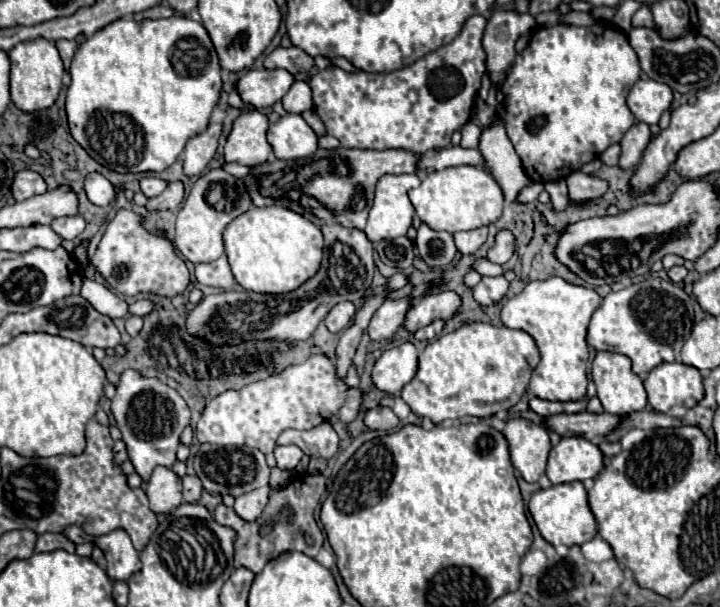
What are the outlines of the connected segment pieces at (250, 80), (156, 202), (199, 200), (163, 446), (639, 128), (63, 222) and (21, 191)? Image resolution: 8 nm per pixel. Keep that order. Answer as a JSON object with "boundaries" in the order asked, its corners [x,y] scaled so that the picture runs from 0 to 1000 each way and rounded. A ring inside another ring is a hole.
{"boundaries":[[[[344,115],[328,138],[328,148],[339,171],[353,175],[356,181],[383,171],[406,142],[408,125],[397,115]]],[[[239,300],[239,303],[233,303],[233,310],[222,323],[208,326],[203,343],[206,346],[242,346],[253,336],[253,329],[256,329],[253,300]]],[[[311,277],[292,280],[281,293],[272,297],[264,323],[258,326],[253,346],[247,349],[244,359],[244,409],[253,415],[256,425],[261,425],[269,435],[278,432],[297,432],[311,418],[311,402],[308,402],[308,382],[314,369],[319,369],[328,356],[344,349],[350,339],[344,310],[336,293],[322,290]]],[[[175,610],[156,656],[156,682],[169,712],[178,755],[200,794],[208,791],[217,768],[239,771],[250,731],[247,722],[264,699],[264,675],[242,639],[225,633],[219,623],[197,623],[189,610]]],[[[894,201],[881,204],[864,227],[861,241],[864,241],[864,254],[861,254],[861,277],[872,280],[881,277],[883,267],[889,264],[892,247],[897,244],[897,237],[903,234],[903,211]]],[[[89,356],[72,362],[72,379],[89,395],[106,395],[117,382],[117,359],[114,356]]],[[[39,277],[22,283],[22,293],[17,300],[17,323],[22,333],[39,329],[39,326],[61,320],[61,316],[67,316],[67,303],[61,300],[61,293],[53,283],[44,283]]]]}

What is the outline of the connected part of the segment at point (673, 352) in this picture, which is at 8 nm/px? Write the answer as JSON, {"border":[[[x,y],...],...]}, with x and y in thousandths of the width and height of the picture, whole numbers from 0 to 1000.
{"border":[[[900,458],[861,481],[847,481],[836,504],[822,517],[814,563],[825,577],[858,580],[878,593],[878,613],[892,626],[897,616],[922,600],[939,596],[944,577],[964,537],[964,507],[958,488],[931,461]]]}

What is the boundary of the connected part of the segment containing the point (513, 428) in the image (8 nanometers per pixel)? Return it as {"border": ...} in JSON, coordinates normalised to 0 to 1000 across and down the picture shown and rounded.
{"border":[[[711,689],[703,692],[697,715],[706,725],[714,771],[731,794],[744,794],[758,774],[758,755],[767,738],[761,708],[742,699],[739,692]]]}

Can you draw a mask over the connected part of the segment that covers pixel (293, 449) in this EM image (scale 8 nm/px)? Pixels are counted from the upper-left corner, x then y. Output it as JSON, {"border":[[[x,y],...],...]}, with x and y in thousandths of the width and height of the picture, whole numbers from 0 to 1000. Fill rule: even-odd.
{"border":[[[403,731],[403,735],[383,735],[381,751],[383,751],[389,774],[408,774],[411,764],[417,761],[417,755],[422,751],[422,745],[414,735]]]}

